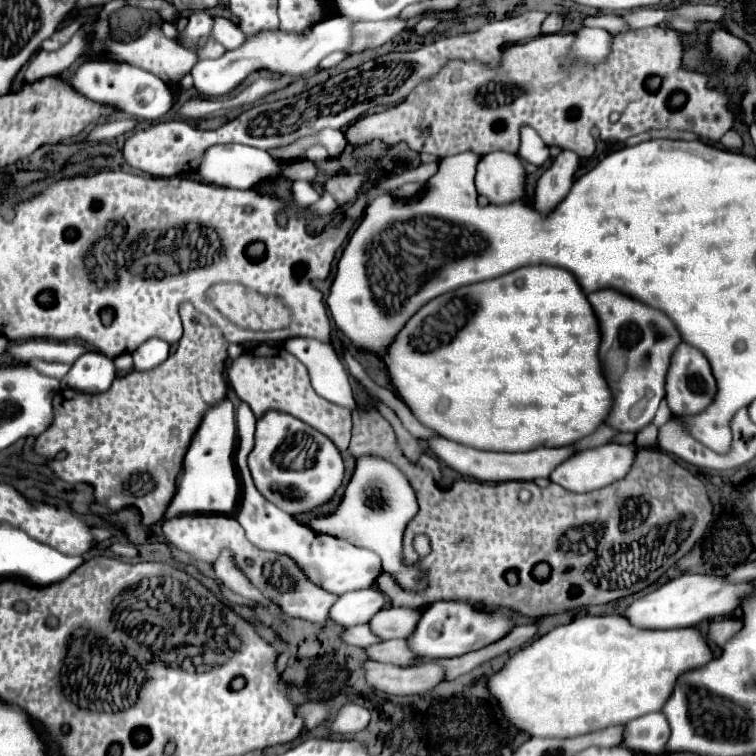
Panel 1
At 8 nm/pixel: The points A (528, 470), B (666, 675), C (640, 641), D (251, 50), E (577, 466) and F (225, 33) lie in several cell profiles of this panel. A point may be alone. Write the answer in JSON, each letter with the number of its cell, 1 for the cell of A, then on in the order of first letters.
{"A":1,"B":2,"C":2,"D":3,"E":4,"F":5}

